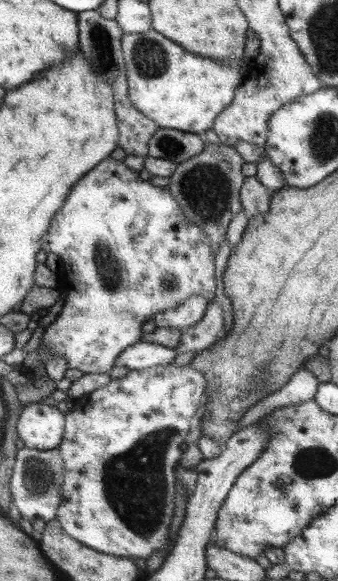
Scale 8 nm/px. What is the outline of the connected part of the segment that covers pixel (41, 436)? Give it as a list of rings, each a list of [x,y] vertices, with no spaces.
[[[34,402],[21,409],[16,430],[25,447],[53,450],[61,444],[65,421],[65,414],[57,407]]]

